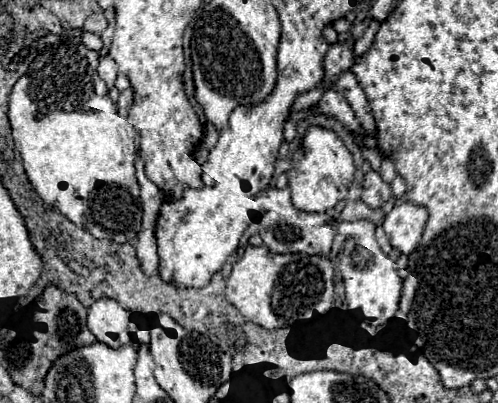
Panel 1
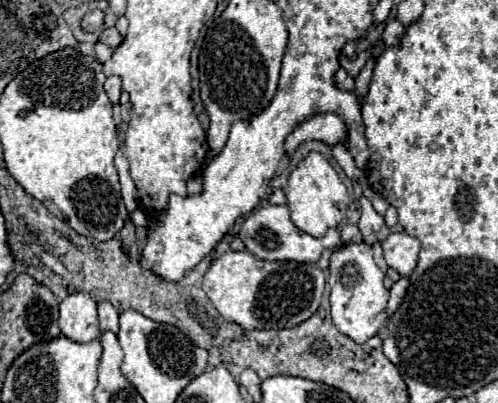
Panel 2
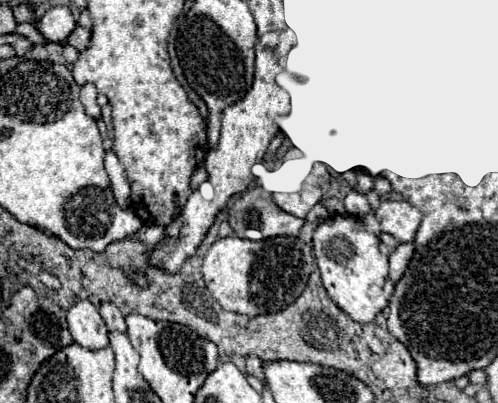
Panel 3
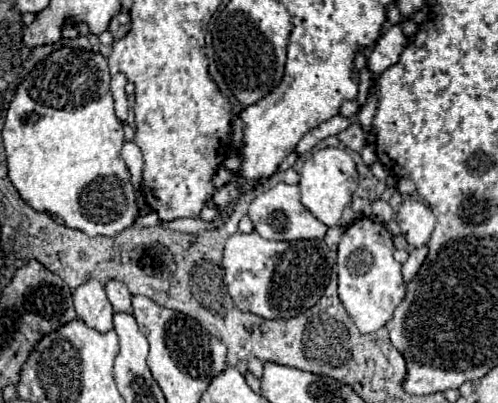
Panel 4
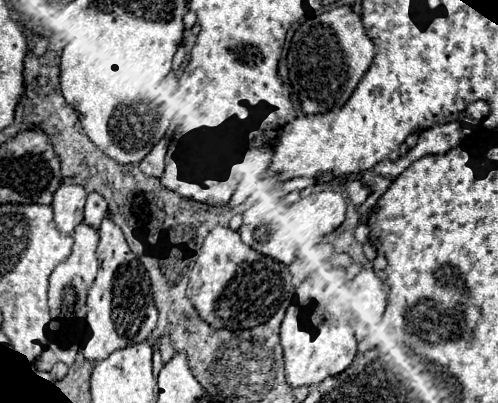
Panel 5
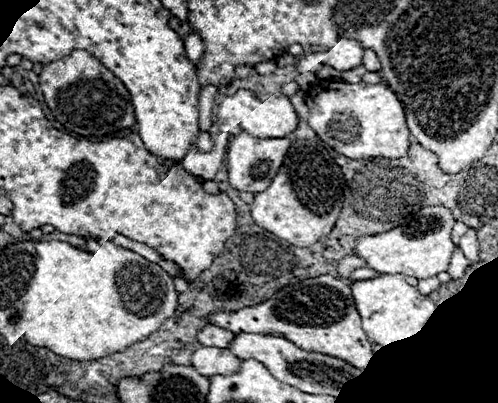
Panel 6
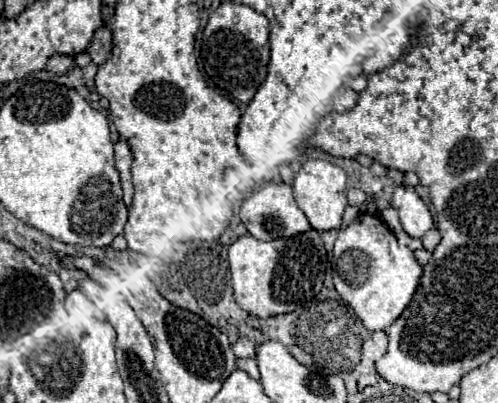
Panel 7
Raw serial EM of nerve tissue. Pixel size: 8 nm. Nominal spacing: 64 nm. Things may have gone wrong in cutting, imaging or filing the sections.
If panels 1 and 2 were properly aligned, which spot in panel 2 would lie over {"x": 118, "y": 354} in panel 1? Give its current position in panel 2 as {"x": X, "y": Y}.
{"x": 85, "y": 351}

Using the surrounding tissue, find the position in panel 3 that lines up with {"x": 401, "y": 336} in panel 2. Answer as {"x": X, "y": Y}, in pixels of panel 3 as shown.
{"x": 408, "y": 310}

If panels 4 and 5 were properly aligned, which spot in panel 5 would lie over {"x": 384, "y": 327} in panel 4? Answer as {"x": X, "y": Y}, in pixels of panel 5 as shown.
{"x": 309, "y": 386}

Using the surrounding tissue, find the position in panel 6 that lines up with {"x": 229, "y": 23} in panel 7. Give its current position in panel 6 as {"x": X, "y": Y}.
{"x": 60, "y": 83}

